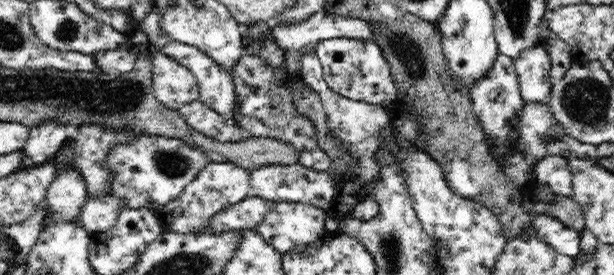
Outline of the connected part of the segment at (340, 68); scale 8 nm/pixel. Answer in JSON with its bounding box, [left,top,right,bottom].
[314,38,397,110]

